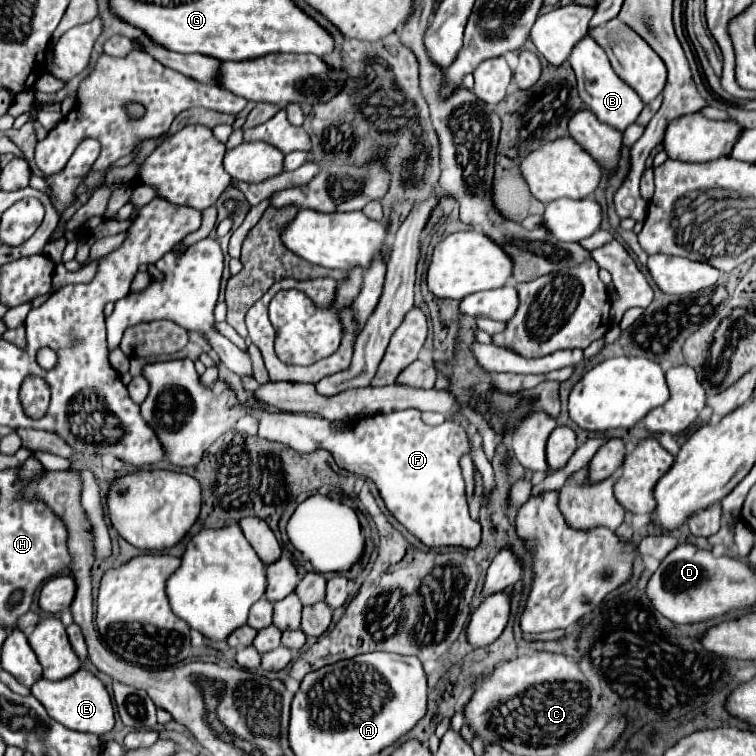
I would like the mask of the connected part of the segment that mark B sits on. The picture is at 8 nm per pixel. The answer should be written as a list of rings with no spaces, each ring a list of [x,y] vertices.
[[[586,35],[572,51],[570,55],[570,65],[576,73],[576,81],[578,81],[578,93],[582,95],[582,101],[586,105],[586,109],[590,109],[602,123],[616,127],[618,131],[624,131],[628,125],[632,125],[636,121],[636,117],[640,115],[640,111],[644,109],[642,99],[638,97],[638,93],[626,85],[610,67],[610,61],[604,53],[604,49],[590,37]]]

